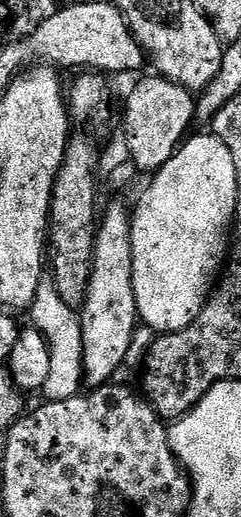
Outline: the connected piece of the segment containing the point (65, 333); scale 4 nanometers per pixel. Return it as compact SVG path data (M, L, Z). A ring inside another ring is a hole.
M43 276L40 287L36 291L36 299L28 310L33 328L46 336L46 342L52 355L52 368L48 380L40 390L46 401L63 401L69 397L79 396L84 385L82 376L82 323L79 314L64 299L60 299L60 291L56 291L53 276Z

